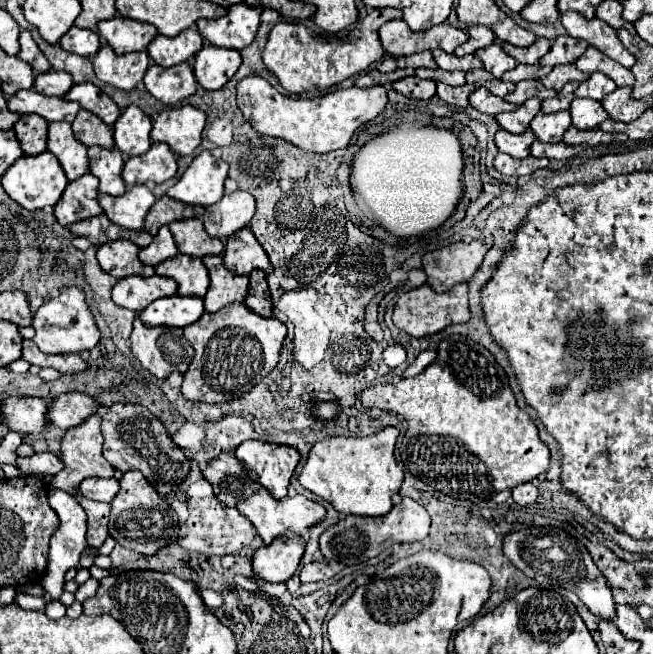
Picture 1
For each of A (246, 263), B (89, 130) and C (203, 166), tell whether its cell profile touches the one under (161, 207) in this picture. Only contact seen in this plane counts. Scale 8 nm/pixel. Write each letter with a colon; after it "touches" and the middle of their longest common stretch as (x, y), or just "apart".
A: apart
B: apart
C: touches (185, 202)

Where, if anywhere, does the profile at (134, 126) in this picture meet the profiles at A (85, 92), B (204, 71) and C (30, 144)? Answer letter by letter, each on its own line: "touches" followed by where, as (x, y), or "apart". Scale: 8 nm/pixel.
A: touches (117, 118)
B: apart
C: apart

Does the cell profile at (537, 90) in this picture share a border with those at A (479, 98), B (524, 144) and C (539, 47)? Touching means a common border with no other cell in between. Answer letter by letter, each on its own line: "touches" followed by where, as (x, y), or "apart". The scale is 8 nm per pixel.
A: touches (510, 102)
B: apart
C: apart

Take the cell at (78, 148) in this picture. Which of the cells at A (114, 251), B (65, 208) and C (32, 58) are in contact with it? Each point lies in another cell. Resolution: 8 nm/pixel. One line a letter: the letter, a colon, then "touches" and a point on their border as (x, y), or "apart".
A: apart
B: touches (79, 176)
C: apart

